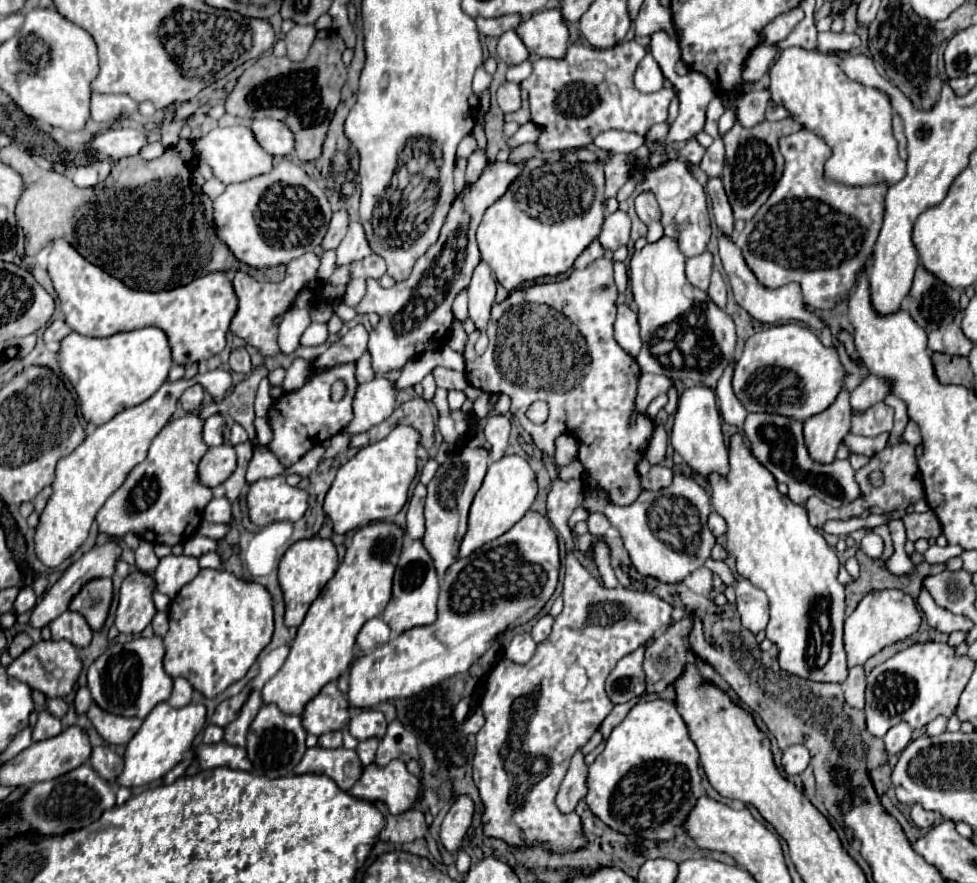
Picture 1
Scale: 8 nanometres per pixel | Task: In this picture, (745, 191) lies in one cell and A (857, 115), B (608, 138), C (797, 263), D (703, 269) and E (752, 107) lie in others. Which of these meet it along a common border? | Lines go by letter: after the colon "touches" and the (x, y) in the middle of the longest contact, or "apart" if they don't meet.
A: touches (796, 121)
B: apart
C: touches (780, 176)
D: apart
E: touches (749, 126)

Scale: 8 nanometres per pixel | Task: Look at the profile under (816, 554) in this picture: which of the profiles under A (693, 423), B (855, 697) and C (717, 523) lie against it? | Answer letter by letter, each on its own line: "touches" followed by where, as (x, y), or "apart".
A: touches (728, 464)
B: touches (847, 674)
C: touches (723, 518)

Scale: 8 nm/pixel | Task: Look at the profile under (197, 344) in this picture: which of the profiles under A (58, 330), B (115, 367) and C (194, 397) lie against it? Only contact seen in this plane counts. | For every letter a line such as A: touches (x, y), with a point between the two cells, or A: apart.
A: touches (66, 323)
B: touches (129, 331)
C: apart

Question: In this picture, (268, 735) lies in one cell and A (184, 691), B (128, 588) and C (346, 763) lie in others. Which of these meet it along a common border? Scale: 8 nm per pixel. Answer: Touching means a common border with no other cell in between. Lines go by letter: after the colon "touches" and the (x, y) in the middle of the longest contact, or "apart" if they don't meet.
A: apart
B: apart
C: touches (299, 761)

